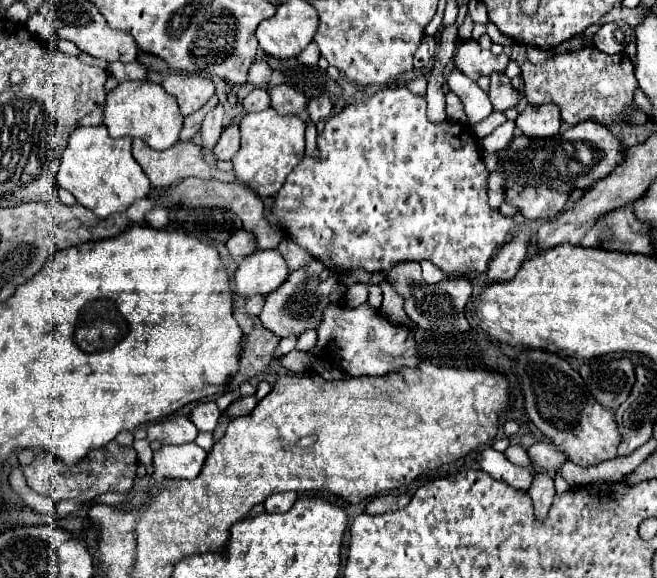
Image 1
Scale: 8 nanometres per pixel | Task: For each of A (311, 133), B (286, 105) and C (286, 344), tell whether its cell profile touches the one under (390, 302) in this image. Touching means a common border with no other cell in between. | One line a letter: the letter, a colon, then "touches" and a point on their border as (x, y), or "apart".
A: apart
B: apart
C: apart

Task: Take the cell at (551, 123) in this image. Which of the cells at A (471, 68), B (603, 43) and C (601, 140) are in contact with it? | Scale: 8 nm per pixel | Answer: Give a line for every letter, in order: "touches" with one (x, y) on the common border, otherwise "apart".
A: apart
B: apart
C: touches (543, 137)

